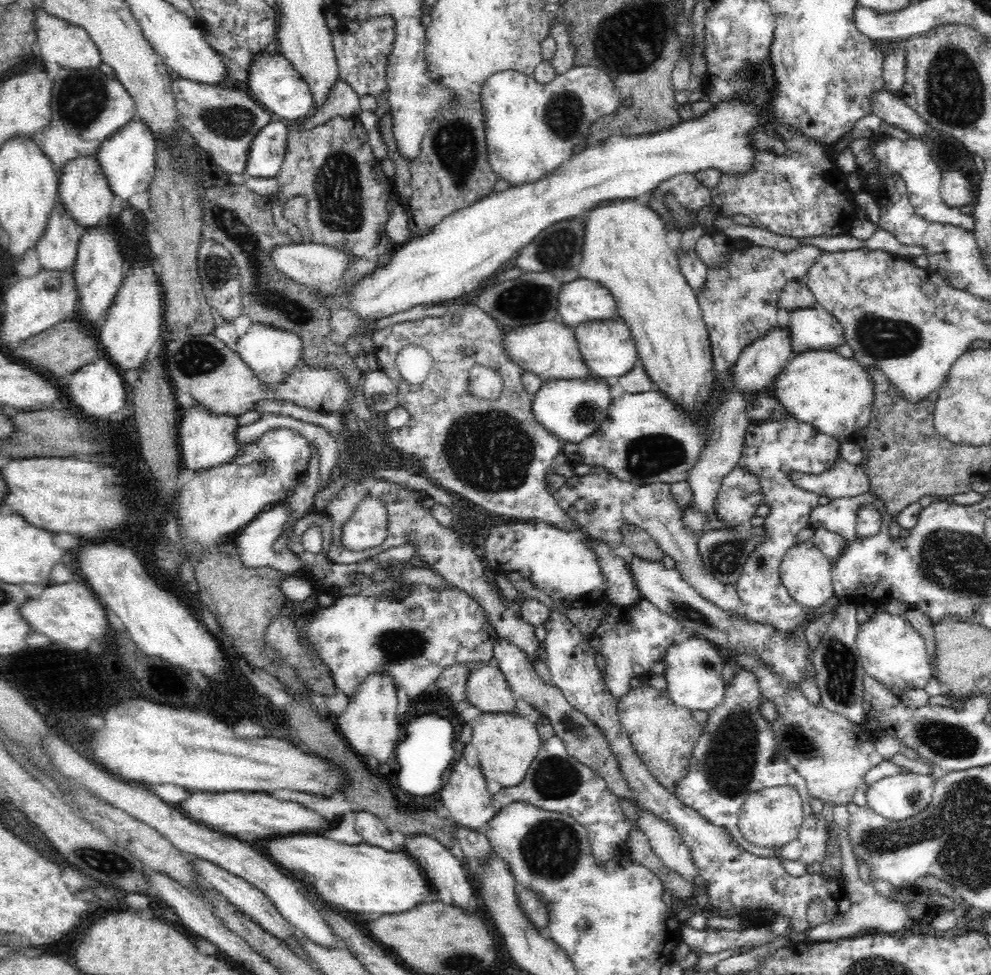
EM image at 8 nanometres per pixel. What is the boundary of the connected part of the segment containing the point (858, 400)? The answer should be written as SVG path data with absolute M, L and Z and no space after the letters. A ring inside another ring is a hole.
M808 350L792 356L772 385L773 396L786 409L787 414L811 424L822 434L836 438L840 445L844 442L858 442L858 433L869 423L875 397L874 383L857 359L842 357L835 350Z

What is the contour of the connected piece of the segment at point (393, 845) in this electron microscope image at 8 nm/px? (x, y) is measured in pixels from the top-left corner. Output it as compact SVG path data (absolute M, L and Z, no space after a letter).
M356 812L355 829L356 833L364 840L364 844L380 846L384 850L398 851L405 846L406 838L401 833L392 833L377 816L369 812Z

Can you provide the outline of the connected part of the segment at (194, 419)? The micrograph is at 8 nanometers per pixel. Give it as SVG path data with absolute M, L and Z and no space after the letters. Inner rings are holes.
M195 402L188 409L182 409L179 422L179 447L182 455L182 468L189 470L204 470L210 466L220 466L222 463L232 462L240 442L237 442L237 422L238 416L228 414L214 414L202 406L200 402Z

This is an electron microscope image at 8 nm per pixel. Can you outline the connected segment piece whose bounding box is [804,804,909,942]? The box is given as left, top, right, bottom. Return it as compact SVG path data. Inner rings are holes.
M840 804L833 809L833 818L838 822L838 830L842 830L839 834L839 846L841 848L842 856L842 870L841 879L844 881L846 892L851 899L851 909L842 918L838 920L830 920L825 923L819 924L814 928L806 930L805 942L834 942L841 938L854 937L861 932L867 932L874 928L874 930L898 933L904 932L905 922L908 918L909 908L901 900L888 901L888 898L880 895L870 883L862 881L858 875L858 863L855 857L852 845L849 840L848 827L850 825L850 813L847 810L847 805Z

